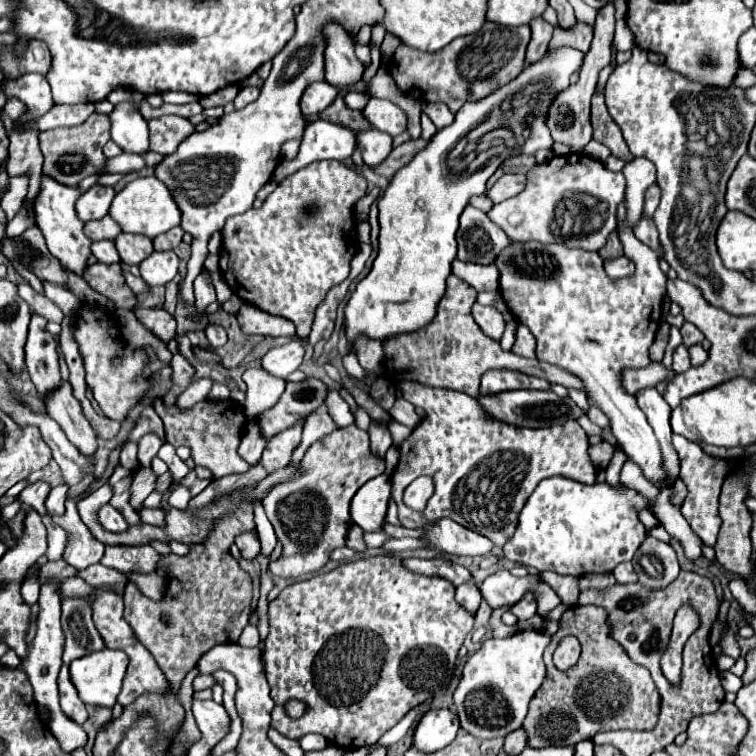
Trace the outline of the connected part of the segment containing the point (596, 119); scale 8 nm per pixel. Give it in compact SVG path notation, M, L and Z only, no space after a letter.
M601 94L593 96L593 104L591 104L591 124L593 124L593 138L599 140L601 144L605 144L611 154L615 158L621 158L625 162L631 162L635 156L629 152L621 130L617 128L615 120L609 116L605 100Z

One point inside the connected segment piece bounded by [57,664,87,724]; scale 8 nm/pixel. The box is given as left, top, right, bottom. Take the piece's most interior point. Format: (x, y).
(70, 704)

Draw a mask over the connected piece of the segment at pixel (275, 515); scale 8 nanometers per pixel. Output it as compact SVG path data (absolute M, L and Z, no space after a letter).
M355 424L337 428L311 444L299 464L299 476L279 484L263 500L265 514L275 528L277 540L283 544L281 558L269 564L269 572L279 578L295 580L303 574L321 570L329 562L331 552L345 546L351 526L351 498L367 480L383 472L385 460L381 456L373 456L369 434Z

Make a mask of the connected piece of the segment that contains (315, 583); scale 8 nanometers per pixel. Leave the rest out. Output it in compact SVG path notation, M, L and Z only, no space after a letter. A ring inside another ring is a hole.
M371 556L371 558L355 560L355 562L349 562L349 564L335 568L331 572L315 576L311 580L295 582L291 586L287 586L285 590L281 590L281 594L273 602L269 602L269 634L265 638L263 664L265 664L267 682L271 686L271 698L275 700L275 708L271 712L271 728L275 728L279 734L283 734L291 740L299 740L305 734L321 734L333 746L339 746L343 750L357 750L357 748L363 748L363 746L373 746L411 708L429 700L445 684L449 684L453 670L455 670L457 652L459 652L465 636L471 632L471 628L473 628L473 616L455 602L455 588L451 588L449 580L439 578L439 576L421 576L421 574L409 572L401 566L399 558L395 558L395 556ZM289 698L297 698L297 700L303 700L307 704L307 714L303 718L291 720L285 714L283 704Z

